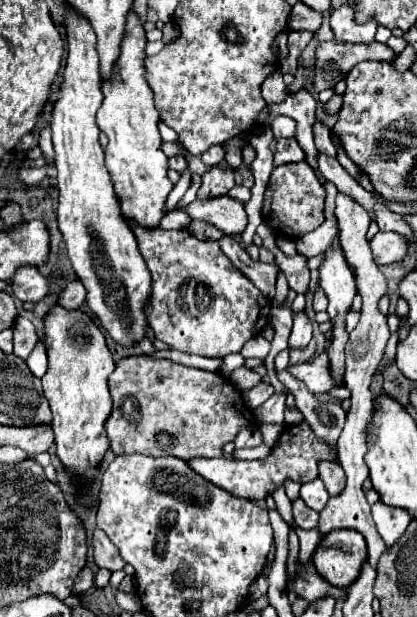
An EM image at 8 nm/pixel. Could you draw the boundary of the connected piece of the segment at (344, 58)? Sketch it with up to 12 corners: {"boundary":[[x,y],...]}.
{"boundary":[[321,42],[315,88],[335,86],[365,60],[391,62],[381,42]]}

